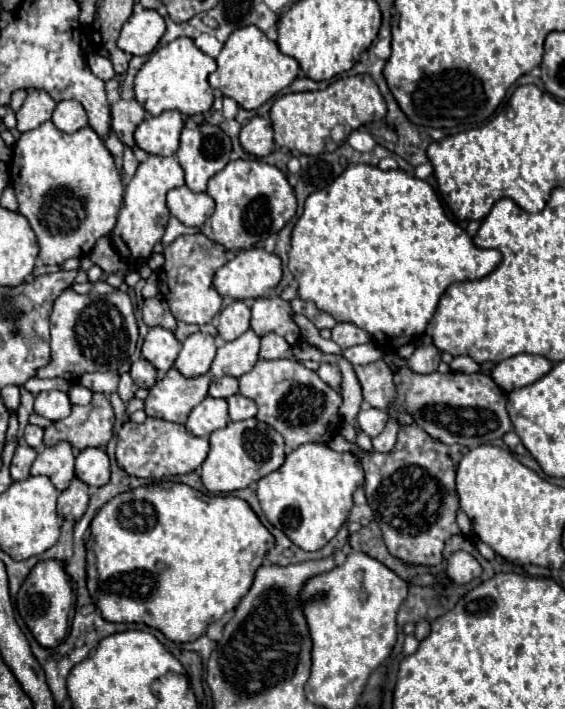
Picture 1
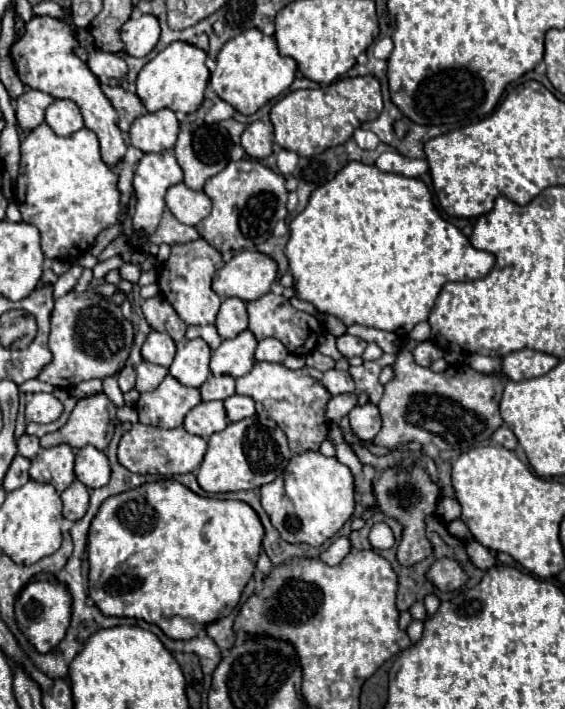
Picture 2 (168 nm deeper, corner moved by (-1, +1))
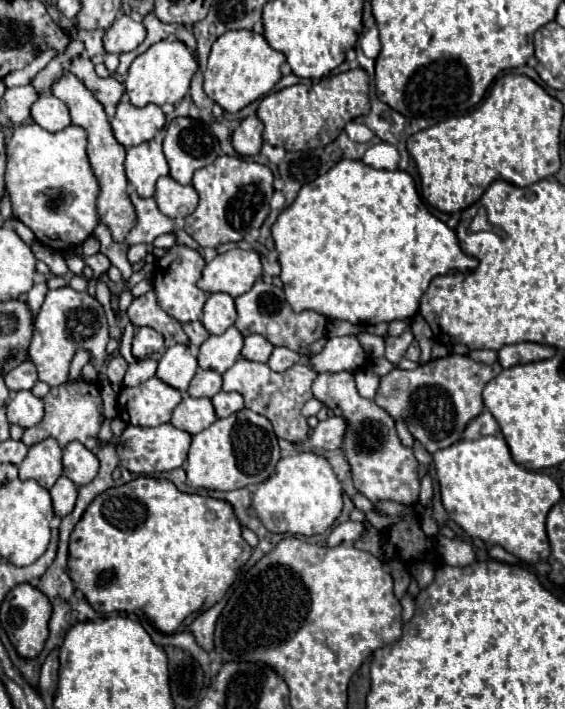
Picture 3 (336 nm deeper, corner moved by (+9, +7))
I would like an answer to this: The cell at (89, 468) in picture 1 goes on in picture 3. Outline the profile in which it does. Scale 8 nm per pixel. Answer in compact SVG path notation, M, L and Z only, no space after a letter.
M73 441L63 449L63 467L65 467L65 475L75 485L87 485L95 479L99 471L99 461L85 445Z

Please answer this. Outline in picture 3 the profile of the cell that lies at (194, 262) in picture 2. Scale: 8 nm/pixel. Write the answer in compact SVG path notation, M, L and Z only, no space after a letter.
M173 245L171 249L167 249L167 253L157 259L155 263L155 277L153 277L153 285L155 285L155 295L159 299L159 305L179 323L189 323L189 321L197 321L203 313L203 305L207 301L207 293L201 291L197 287L197 279L201 277L201 271L205 267L205 259L199 251L189 249L185 245Z

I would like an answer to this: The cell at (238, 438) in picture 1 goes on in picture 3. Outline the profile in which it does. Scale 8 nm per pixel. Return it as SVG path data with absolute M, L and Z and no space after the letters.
M241 409L231 417L217 419L211 427L193 435L187 459L187 485L215 491L241 489L265 481L279 461L279 445L271 421L251 409Z

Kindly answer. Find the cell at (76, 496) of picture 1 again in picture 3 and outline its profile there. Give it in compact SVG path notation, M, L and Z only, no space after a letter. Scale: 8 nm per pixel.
M61 475L57 479L57 483L51 487L51 499L53 499L53 509L57 517L65 517L73 511L75 507L75 499L77 499L77 487L71 479L67 479L65 475Z

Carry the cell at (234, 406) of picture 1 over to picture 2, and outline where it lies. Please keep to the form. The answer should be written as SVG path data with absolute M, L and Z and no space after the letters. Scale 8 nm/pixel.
M233 395L225 401L225 411L229 421L241 421L245 417L255 415L255 401L245 395Z

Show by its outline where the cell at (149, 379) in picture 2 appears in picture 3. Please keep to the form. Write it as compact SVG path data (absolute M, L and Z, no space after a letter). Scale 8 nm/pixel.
M137 359L135 363L129 365L127 375L125 375L125 385L127 387L135 387L145 383L147 379L151 379L157 371L157 361L155 359Z

